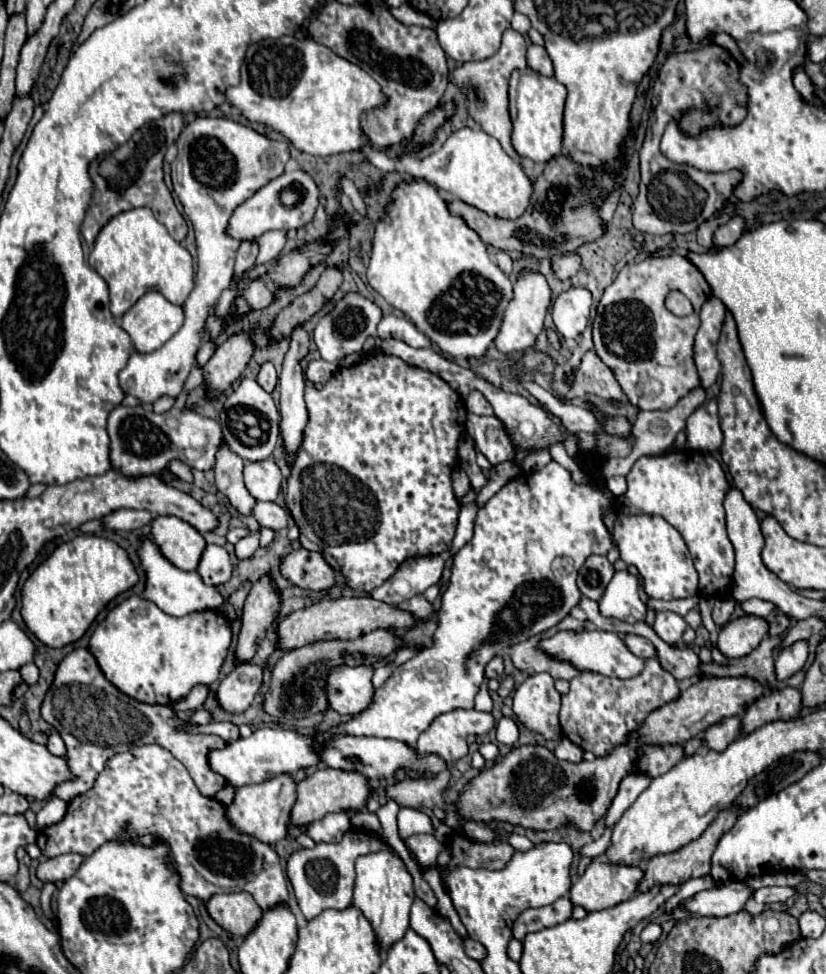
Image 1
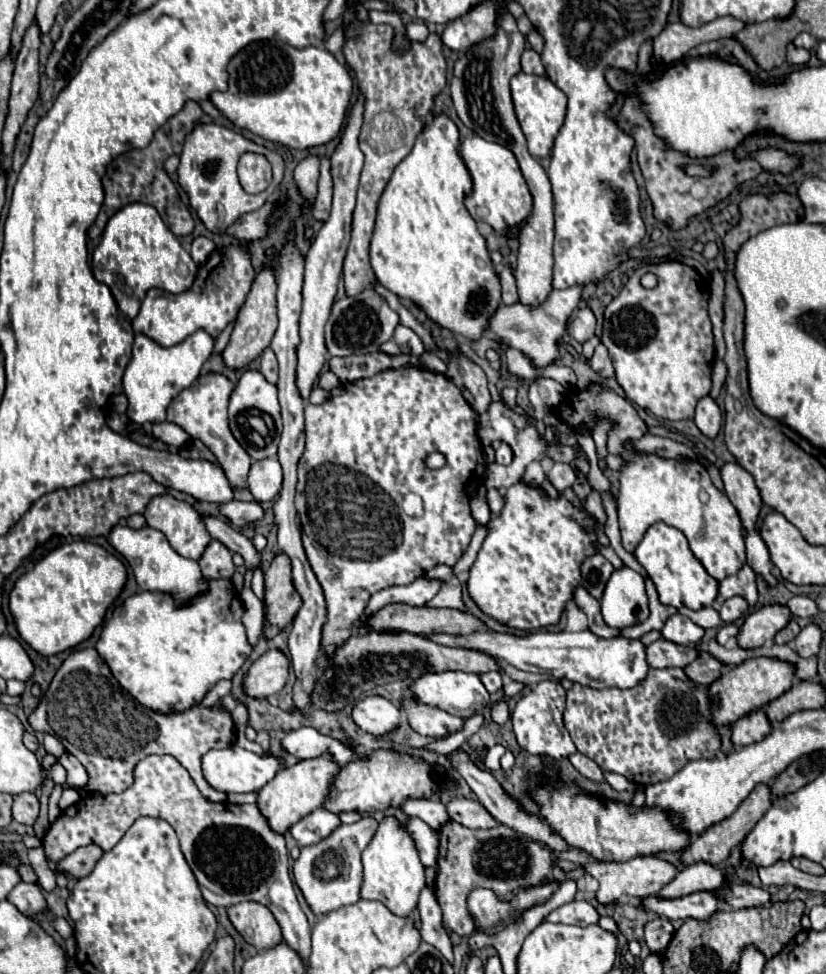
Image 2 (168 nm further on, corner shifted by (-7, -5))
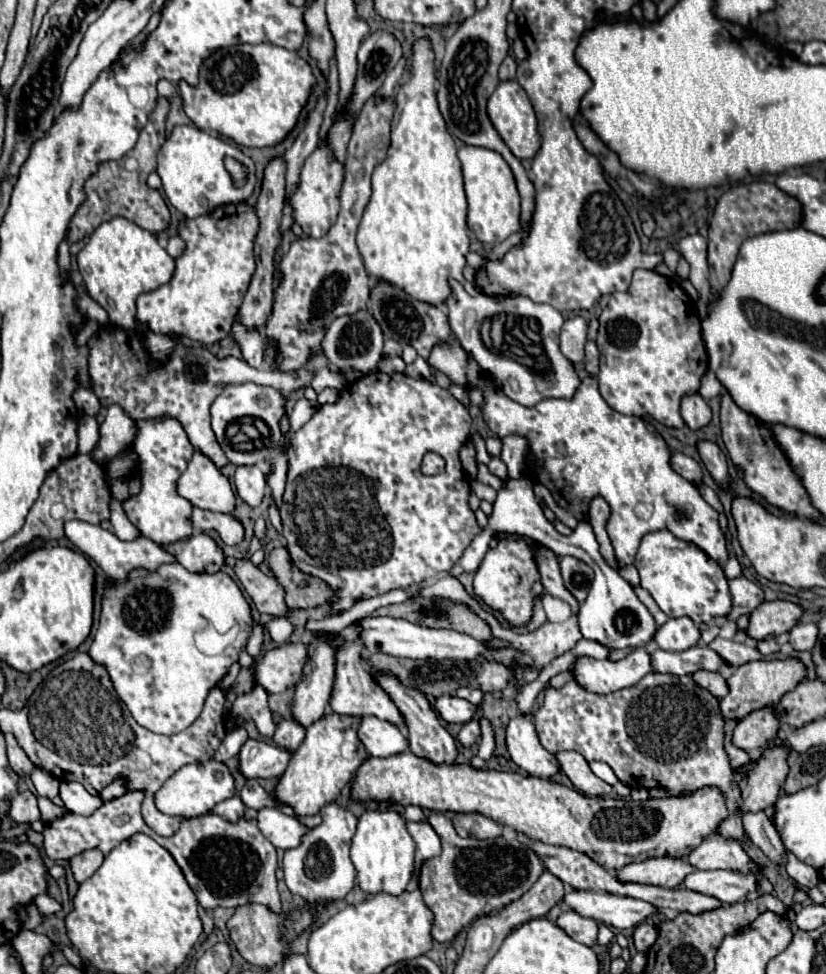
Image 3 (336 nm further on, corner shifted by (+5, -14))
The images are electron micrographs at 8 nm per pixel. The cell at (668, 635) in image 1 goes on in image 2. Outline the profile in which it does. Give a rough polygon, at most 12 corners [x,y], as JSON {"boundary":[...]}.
{"boundary":[[682,614],[666,620],[662,636],[676,644],[696,644],[704,628]]}

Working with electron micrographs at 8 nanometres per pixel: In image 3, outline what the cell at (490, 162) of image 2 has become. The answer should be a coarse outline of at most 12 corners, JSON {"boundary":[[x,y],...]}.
{"boundary":[[464,145],[468,229],[486,247],[520,229],[514,175],[496,151]]}

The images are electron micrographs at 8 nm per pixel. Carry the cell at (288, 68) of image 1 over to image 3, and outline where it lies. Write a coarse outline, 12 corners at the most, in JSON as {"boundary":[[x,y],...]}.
{"boundary":[[218,49],[198,87],[180,81],[196,127],[274,147],[314,85],[296,51]]}

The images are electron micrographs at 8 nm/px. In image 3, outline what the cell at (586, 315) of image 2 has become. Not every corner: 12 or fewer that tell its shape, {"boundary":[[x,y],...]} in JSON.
{"boundary":[[570,317],[560,347],[572,363],[584,361],[588,323]]}

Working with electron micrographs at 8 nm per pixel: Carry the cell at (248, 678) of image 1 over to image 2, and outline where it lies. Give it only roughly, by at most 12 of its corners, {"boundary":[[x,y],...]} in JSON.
{"boundary":[[272,648],[248,670],[244,688],[254,698],[280,692],[290,660]]}

